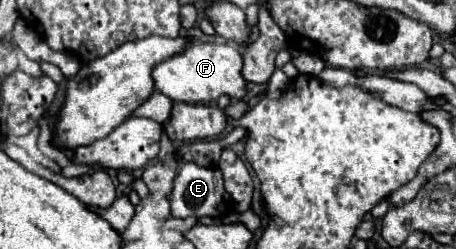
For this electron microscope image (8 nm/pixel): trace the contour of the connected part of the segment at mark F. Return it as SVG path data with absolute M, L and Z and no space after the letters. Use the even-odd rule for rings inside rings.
M191 42L183 52L163 60L151 72L155 90L175 102L213 102L221 94L229 94L239 100L245 94L245 80L241 76L243 58L239 46L215 44L215 42Z

